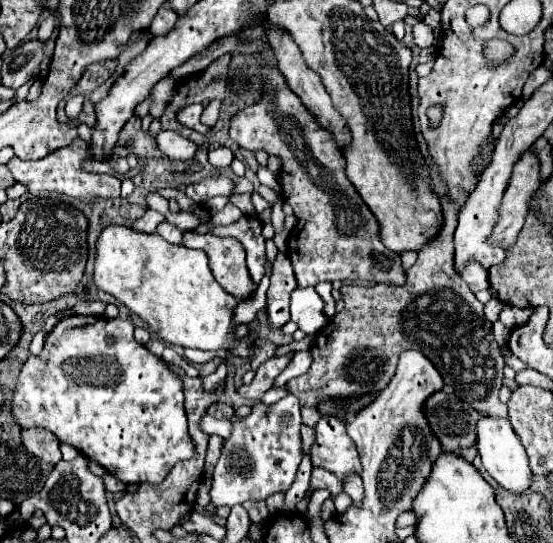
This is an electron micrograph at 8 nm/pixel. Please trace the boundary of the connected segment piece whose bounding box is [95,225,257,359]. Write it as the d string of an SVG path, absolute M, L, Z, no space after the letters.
M107 227L97 241L97 261L95 261L95 285L113 295L117 301L127 305L137 313L149 327L163 339L173 345L201 349L201 351L225 351L229 357L249 357L257 337L251 333L237 337L237 325L233 321L237 299L223 291L223 287L213 279L209 269L209 259L199 249L187 249L183 245L171 245L157 233L147 235L127 227Z

